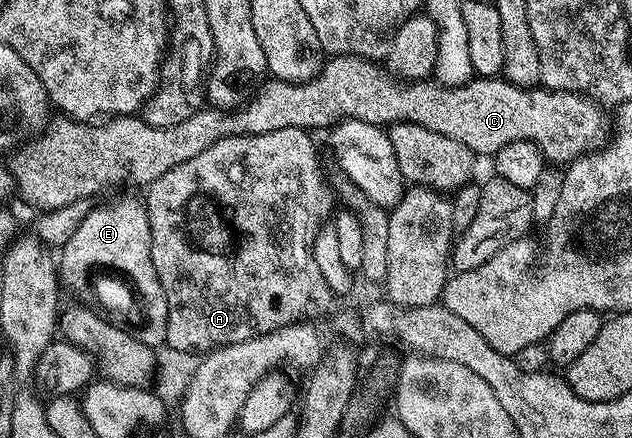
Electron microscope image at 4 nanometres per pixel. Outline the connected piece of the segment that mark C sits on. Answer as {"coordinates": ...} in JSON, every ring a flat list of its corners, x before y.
{"coordinates":[[330,56,323,63,322,68,310,80,301,80,298,84,293,84,288,80,267,79,267,84,247,102,243,108,234,108,229,112,226,108,202,108,199,107,191,116,184,118,184,122,179,122,177,126,168,126,161,128,160,126,148,126,148,122,133,116,118,116,111,119,109,122,79,122,69,118,58,118,49,125,45,136,37,143,38,149,30,153,26,158,26,165,16,172,16,186,22,196,37,210,49,210,52,208,63,208,72,202,89,201,89,196,98,196,105,188,114,188,117,184,142,184,141,186,149,186,152,182,156,182,156,178,160,178,160,174,168,174,168,170,172,170,176,166,180,166,180,162,188,162,188,158,196,158,196,154,204,154,204,150,208,150,208,146,212,146,216,142,220,142,224,138,232,138,233,136,251,136,252,134,268,134,272,130,288,130,289,128,305,128,307,130,315,130,314,128,329,129,331,126,338,123,340,120,359,120,360,122,368,122,369,124,377,124,379,126,389,126,392,124,415,124,416,126,424,126,424,130,436,130,436,134,444,134,444,138,452,138,452,142,460,142,464,146,468,146,468,150,477,154,479,157,493,157,494,153,501,150,504,146,508,146,510,142,520,142,527,140,532,142,542,152,543,157,551,165,563,166,569,165,579,157,584,157,587,154,595,153,608,144,608,137,612,132,612,120,606,117,607,109,599,104,597,100,591,100,589,96,582,96,578,92,557,92,551,88,521,88,510,83,505,78,471,78,466,84,440,84,433,79,425,80,403,80,399,78,389,67,383,66,381,63,365,60,363,56]]}

